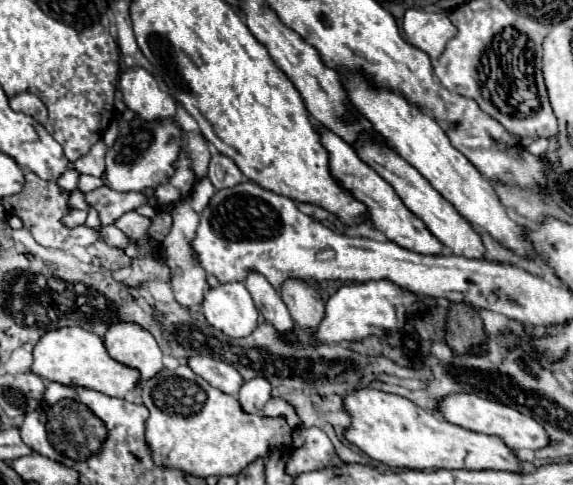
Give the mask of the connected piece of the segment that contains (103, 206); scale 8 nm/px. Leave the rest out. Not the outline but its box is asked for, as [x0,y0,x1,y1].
[84,185,146,227]

